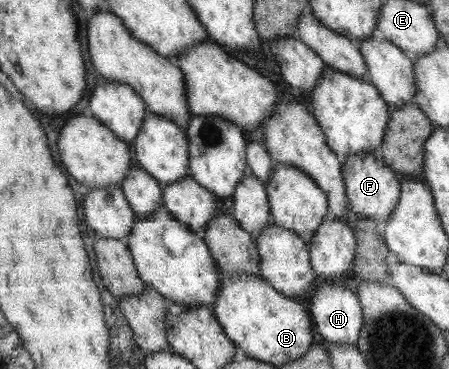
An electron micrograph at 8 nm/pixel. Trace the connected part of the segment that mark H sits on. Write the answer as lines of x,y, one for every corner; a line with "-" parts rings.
331,281
321,283
311,295
308,313
321,340
330,341
331,344
358,343
359,332
362,331
362,307
353,291

